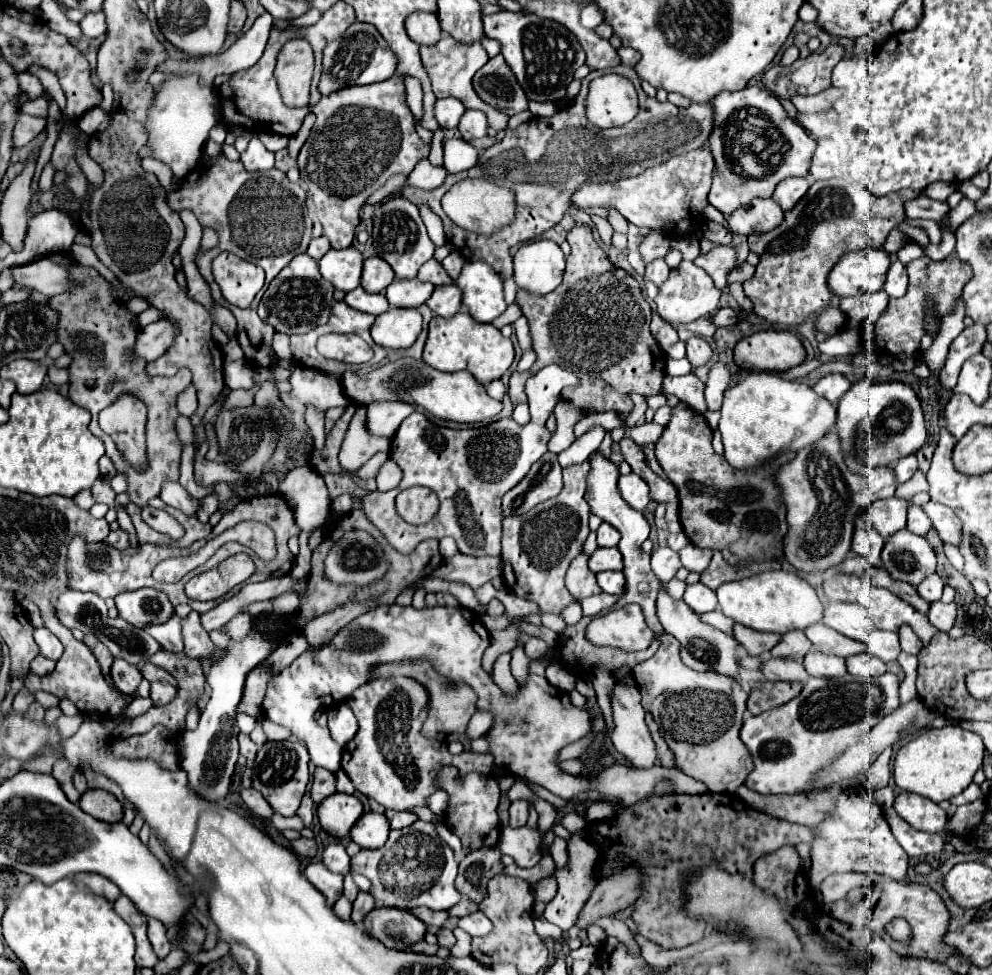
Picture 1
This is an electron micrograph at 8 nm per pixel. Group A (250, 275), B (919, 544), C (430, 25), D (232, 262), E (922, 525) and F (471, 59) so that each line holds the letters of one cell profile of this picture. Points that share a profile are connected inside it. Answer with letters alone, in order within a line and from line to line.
A D
B
C
E
F

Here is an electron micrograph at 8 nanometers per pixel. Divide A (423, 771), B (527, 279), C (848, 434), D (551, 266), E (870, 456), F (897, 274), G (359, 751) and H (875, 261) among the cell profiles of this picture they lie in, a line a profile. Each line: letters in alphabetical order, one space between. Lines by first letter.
A G
B D
C E
F
H

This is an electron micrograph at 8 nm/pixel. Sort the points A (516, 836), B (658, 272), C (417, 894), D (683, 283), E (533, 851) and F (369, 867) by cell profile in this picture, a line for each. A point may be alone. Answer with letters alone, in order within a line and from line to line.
A E
B
C F
D

